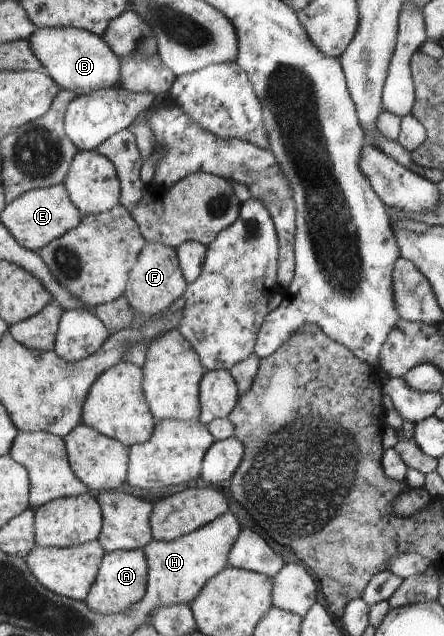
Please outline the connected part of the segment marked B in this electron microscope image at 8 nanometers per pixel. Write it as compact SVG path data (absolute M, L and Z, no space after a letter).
M53 27L37 29L33 36L29 38L34 54L37 54L38 60L47 68L47 72L62 89L68 89L72 92L77 92L79 95L87 95L94 92L96 89L118 87L123 88L119 84L121 79L121 68L123 60L113 48L98 34L89 32L82 28L70 27Z

